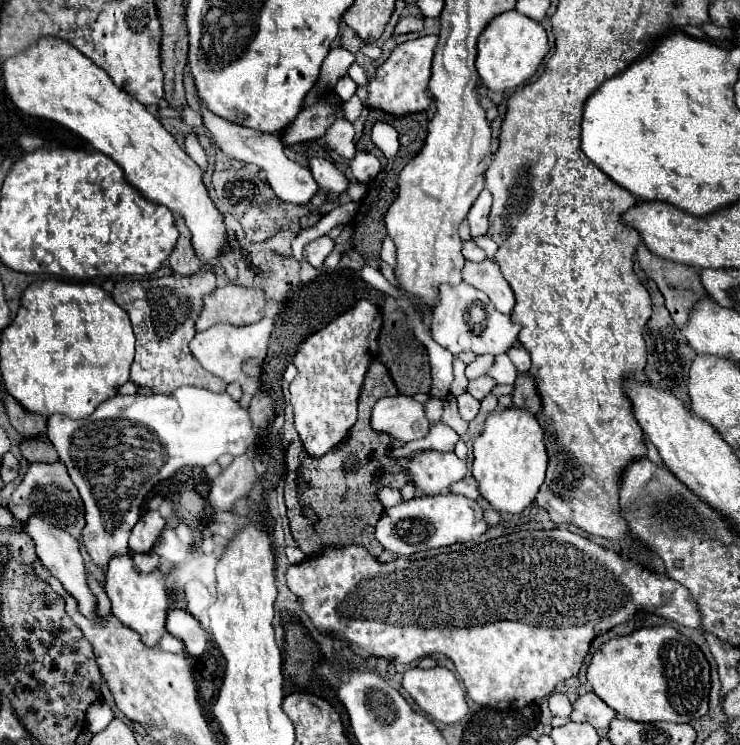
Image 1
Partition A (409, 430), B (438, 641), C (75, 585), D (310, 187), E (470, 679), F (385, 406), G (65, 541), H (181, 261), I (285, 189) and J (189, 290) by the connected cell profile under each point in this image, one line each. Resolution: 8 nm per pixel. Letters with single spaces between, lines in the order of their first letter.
A F
B E
C G
D I
H
J

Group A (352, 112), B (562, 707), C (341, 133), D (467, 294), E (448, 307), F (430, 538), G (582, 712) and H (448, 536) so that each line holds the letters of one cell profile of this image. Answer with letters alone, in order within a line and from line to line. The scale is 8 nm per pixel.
A
B
C
D E
F H
G

